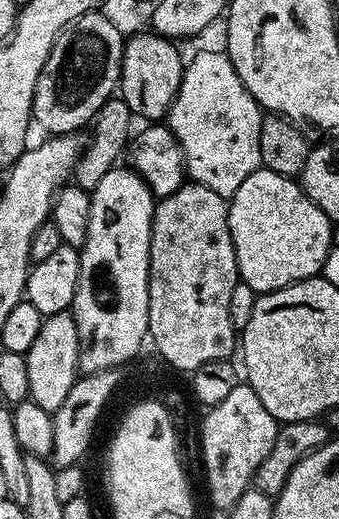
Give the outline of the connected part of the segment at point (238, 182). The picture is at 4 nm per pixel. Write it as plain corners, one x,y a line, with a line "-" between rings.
222,49
203,50
195,54
183,67
181,88
165,119
166,125
171,127
173,136
183,149
183,165
185,174
192,183
209,188
217,192
224,200
230,200
245,184
245,180
253,171
263,166
261,160
261,124
265,117
264,111
253,100
253,96
241,84
241,76
237,76
237,68
229,60
229,56

